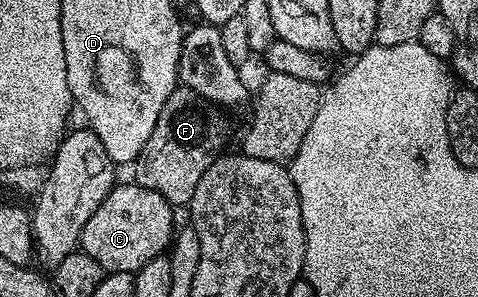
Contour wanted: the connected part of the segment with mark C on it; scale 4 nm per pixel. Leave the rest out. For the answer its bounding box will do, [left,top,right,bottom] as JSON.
[79,182,174,274]

